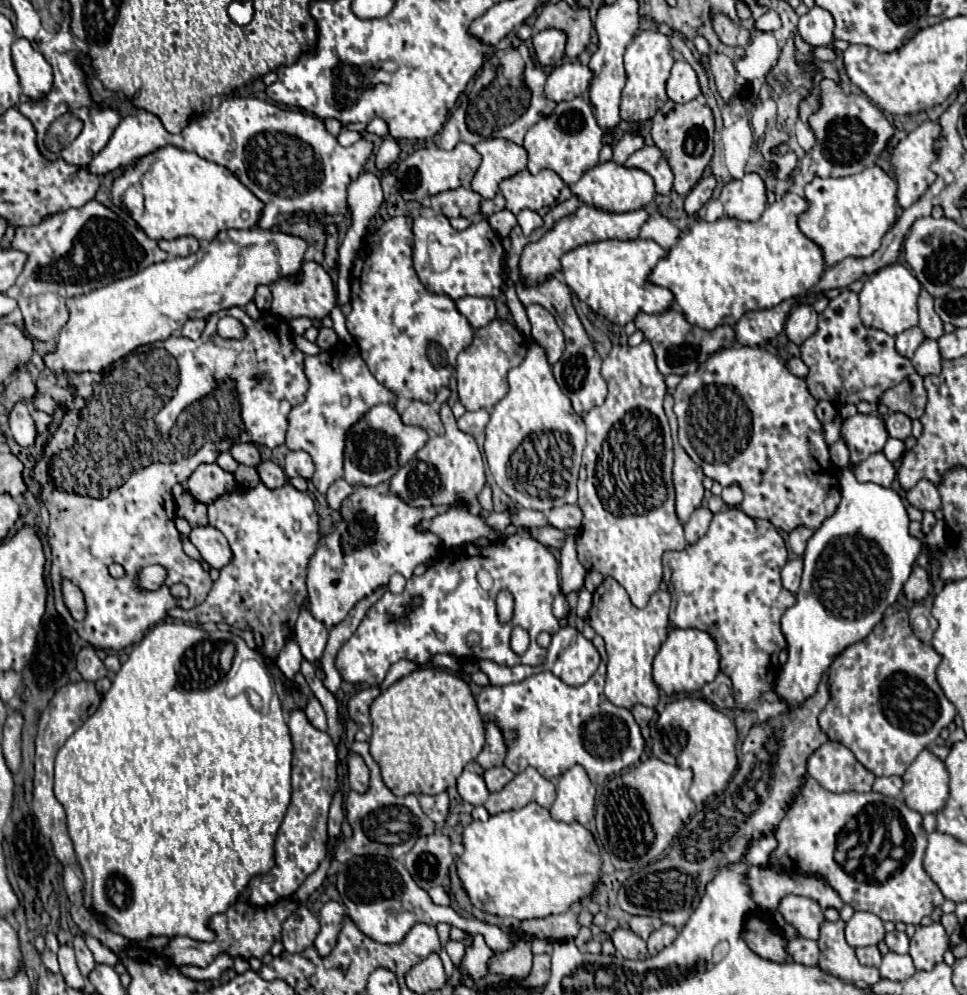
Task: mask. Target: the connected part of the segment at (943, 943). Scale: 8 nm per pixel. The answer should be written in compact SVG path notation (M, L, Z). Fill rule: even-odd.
M942 924L918 926L910 938L910 958L914 960L916 970L932 970L942 962L944 952L948 950L950 938L946 936Z

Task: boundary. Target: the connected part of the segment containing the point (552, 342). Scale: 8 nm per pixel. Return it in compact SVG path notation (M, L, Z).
M538 304L526 308L528 320L532 324L532 338L540 344L548 356L548 364L556 364L564 352L564 336L554 316Z

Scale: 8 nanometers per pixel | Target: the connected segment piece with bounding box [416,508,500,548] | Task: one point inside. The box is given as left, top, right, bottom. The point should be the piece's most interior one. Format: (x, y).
(457, 526)

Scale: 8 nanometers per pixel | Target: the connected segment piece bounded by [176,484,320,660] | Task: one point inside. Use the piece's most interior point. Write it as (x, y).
(273, 533)

